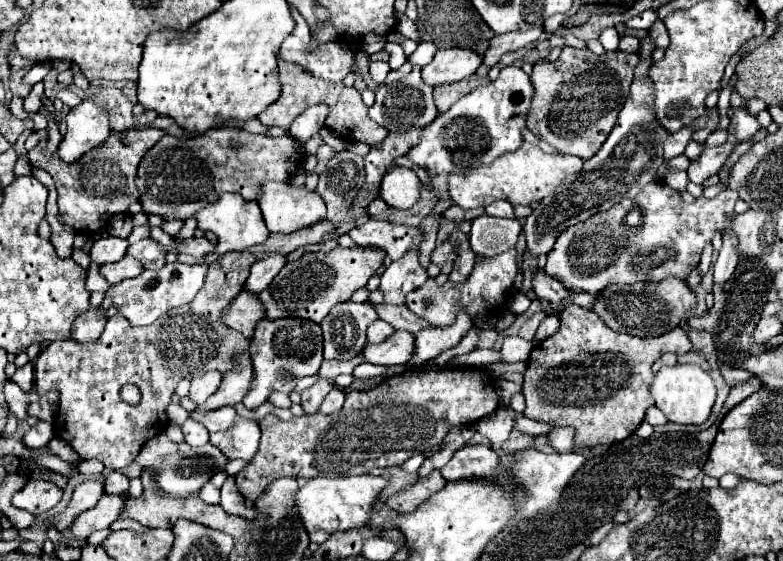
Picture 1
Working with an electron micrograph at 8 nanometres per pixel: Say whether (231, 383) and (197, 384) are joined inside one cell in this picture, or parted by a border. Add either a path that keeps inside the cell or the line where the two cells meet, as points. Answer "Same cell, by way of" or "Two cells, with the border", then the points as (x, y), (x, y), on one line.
Two cells, with the border (198, 407), (200, 405), (203, 405), (208, 400), (208, 397), (211, 397), (218, 390), (218, 387), (220, 387), (221, 385), (223, 374)

